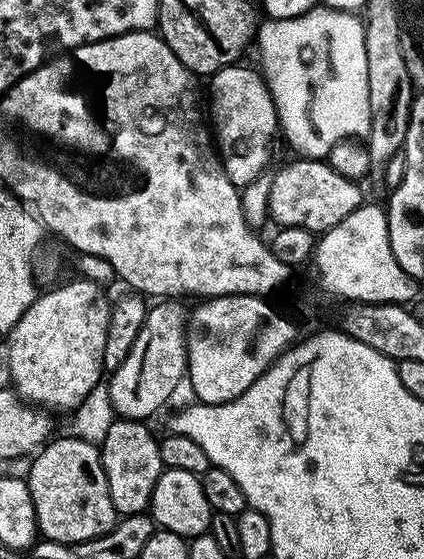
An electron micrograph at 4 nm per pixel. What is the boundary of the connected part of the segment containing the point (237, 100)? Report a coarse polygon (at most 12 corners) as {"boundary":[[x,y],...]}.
{"boundary":[[211,76],[220,161],[237,188],[264,171],[279,130],[263,76]]}

